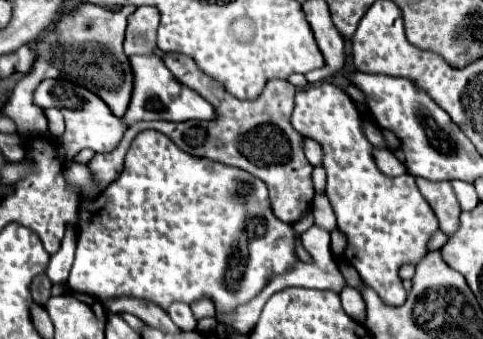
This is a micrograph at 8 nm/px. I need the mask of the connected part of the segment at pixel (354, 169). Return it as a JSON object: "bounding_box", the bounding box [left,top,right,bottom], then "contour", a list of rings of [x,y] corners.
{"bounding_box":[291,84,439,306],"contour":[[[319,84],[319,86],[309,86],[303,90],[297,90],[295,94],[295,110],[291,114],[291,124],[293,128],[317,140],[323,146],[323,168],[327,172],[327,196],[335,212],[337,228],[345,232],[349,246],[343,254],[347,262],[359,272],[361,280],[371,286],[379,298],[387,306],[403,306],[406,301],[406,291],[403,285],[399,285],[398,271],[403,264],[417,264],[425,254],[427,254],[427,242],[433,236],[433,232],[439,228],[437,216],[427,204],[427,200],[421,196],[413,176],[403,174],[399,178],[387,178],[383,176],[375,160],[371,156],[371,144],[367,142],[363,130],[361,130],[361,116],[353,104],[353,100],[337,86],[333,84]]]}

